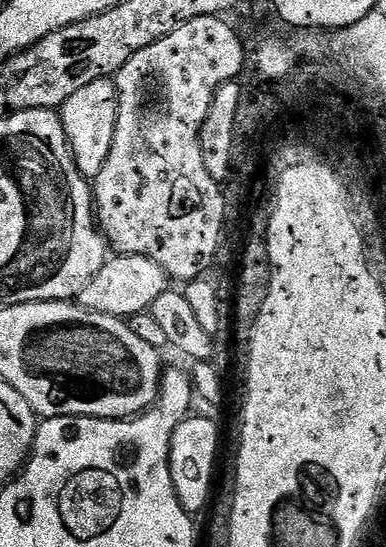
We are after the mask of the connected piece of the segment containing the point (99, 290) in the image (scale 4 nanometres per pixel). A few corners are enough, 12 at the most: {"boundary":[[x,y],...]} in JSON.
{"boundary":[[113,254],[81,291],[90,312],[128,318],[170,291],[146,256]]}

